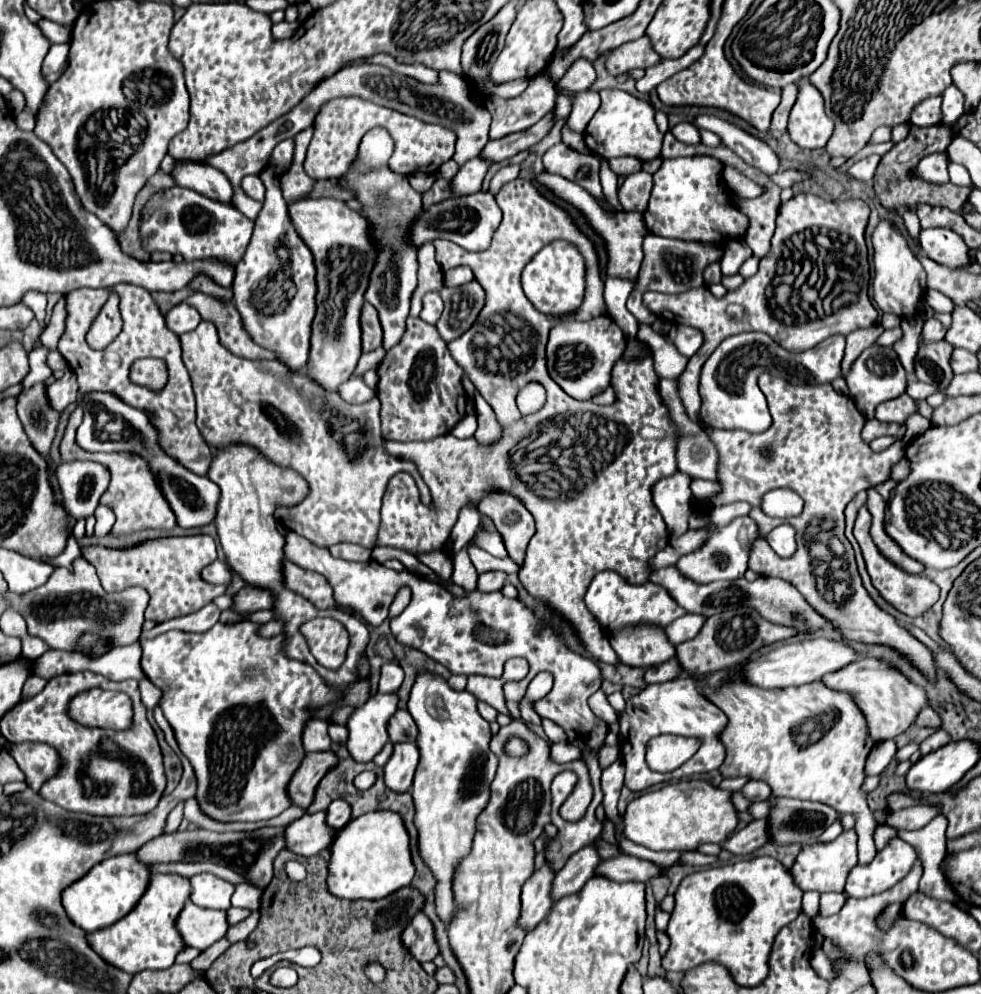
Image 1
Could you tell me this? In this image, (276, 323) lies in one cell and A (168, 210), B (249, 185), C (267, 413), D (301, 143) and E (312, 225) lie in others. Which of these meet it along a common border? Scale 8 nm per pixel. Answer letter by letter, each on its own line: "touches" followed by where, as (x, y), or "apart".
A: touches (247, 244)
B: touches (264, 186)
C: touches (286, 367)
D: touches (282, 191)
E: touches (314, 278)

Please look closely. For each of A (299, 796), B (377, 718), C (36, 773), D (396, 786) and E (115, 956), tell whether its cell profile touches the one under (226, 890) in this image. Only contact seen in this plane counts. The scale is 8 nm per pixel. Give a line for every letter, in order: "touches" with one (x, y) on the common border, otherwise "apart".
A: apart
B: apart
C: apart
D: apart
E: touches (190, 889)

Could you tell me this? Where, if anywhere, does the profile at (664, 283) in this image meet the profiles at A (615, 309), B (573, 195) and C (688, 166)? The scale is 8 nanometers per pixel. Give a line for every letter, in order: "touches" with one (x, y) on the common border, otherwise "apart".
A: touches (626, 303)
B: touches (642, 255)
C: touches (683, 239)

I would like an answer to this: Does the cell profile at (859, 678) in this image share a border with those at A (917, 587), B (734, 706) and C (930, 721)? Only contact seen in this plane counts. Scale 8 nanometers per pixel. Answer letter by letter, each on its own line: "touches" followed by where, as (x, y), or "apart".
A: apart
B: touches (854, 704)
C: touches (919, 712)

